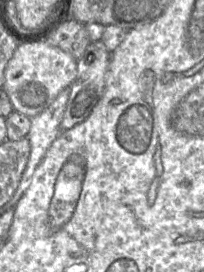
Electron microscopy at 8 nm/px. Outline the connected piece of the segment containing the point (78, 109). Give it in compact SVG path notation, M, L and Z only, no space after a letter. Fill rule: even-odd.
M101 40L91 42L77 61L77 76L61 121L61 131L83 122L101 99L111 53Z

